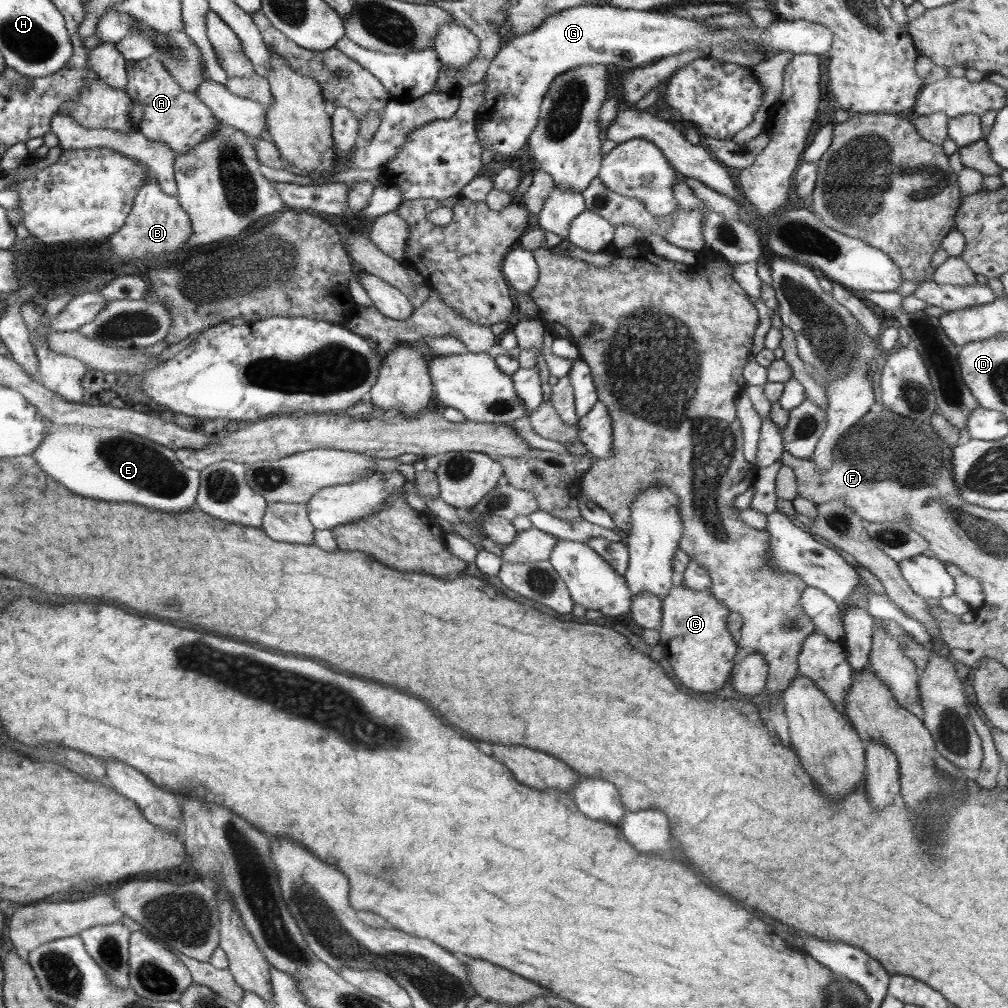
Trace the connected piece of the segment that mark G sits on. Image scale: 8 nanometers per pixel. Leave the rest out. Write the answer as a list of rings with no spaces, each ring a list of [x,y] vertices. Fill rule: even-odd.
[[[584,5],[568,8],[549,16],[538,28],[526,34],[501,41],[501,46],[496,56],[489,64],[487,75],[482,80],[487,84],[484,91],[484,102],[481,110],[486,115],[475,127],[476,138],[481,144],[482,151],[492,151],[493,154],[515,156],[518,150],[524,148],[528,137],[536,129],[544,95],[547,93],[551,82],[562,74],[586,64],[617,64],[624,68],[634,68],[652,63],[667,56],[693,51],[712,45],[720,45],[727,49],[733,49],[744,43],[752,43],[757,47],[779,52],[824,54],[831,50],[834,33],[827,26],[806,20],[784,20],[777,17],[768,28],[759,29],[753,26],[741,26],[740,28],[719,28],[705,20],[696,18],[686,19],[676,15],[666,15],[662,11],[650,10],[626,10],[610,5]]]

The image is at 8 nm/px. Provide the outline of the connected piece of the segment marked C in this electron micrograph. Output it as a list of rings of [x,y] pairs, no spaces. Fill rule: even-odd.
[[[680,583],[670,589],[670,592],[662,601],[662,620],[659,633],[662,638],[662,646],[666,650],[668,664],[672,666],[676,678],[682,682],[682,686],[695,690],[695,692],[714,692],[724,686],[732,668],[734,668],[734,655],[738,650],[737,642],[726,628],[726,619],[731,612],[724,607],[718,598],[715,598],[709,588],[693,590]]]

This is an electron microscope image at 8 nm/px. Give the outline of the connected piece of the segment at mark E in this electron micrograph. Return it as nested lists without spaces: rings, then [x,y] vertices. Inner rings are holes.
[[[52,424],[32,456],[42,472],[86,498],[124,500],[174,514],[196,507],[201,472],[182,466],[175,451],[119,428]]]

